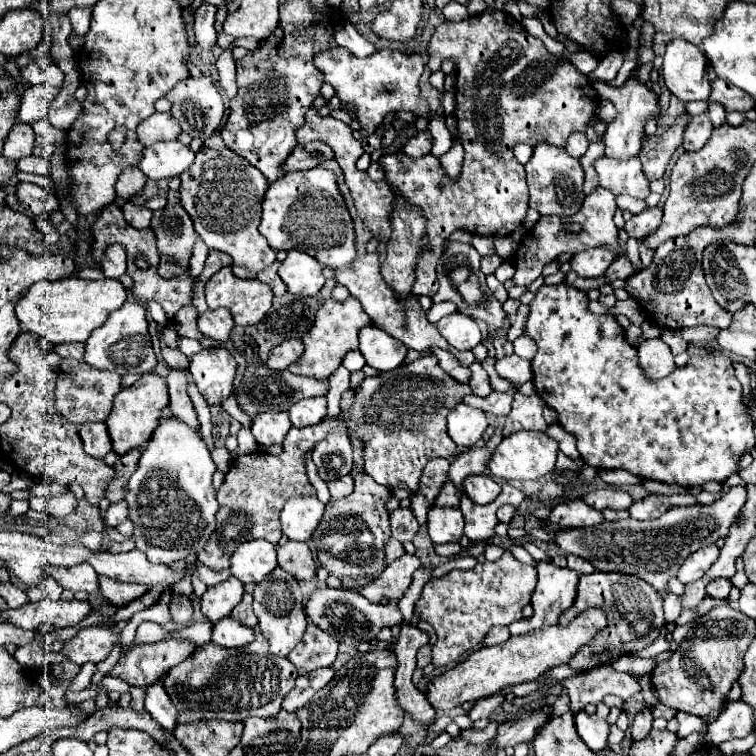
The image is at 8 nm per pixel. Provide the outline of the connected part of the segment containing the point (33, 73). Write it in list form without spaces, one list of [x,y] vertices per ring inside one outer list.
[[[33,58],[27,66],[23,66],[21,70],[21,78],[27,84],[43,84],[43,82],[51,82],[53,86],[61,86],[63,82],[63,74],[61,70],[47,58]]]

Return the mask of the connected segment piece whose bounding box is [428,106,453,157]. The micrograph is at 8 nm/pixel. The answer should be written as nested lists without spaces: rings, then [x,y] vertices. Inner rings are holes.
[[[441,106],[437,111],[437,114],[435,114],[433,119],[429,122],[428,126],[428,131],[433,138],[431,153],[436,157],[447,152],[453,142],[451,133],[445,126],[445,116],[443,107]]]

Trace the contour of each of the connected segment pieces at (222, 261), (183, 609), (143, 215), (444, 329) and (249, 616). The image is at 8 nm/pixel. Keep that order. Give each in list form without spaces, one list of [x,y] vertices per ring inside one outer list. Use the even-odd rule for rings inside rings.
[[[209,250],[207,262],[205,262],[205,270],[203,270],[203,278],[211,278],[213,272],[217,272],[219,268],[231,266],[231,258],[225,252],[217,252],[217,250]]]
[[[173,594],[171,602],[169,602],[169,612],[171,612],[171,622],[175,622],[175,624],[189,624],[191,618],[193,618],[191,596]]]
[[[125,202],[121,206],[125,220],[133,226],[133,228],[149,228],[149,220],[151,220],[151,210],[147,210],[145,206],[135,206],[131,202]]]
[[[453,312],[437,322],[437,328],[441,336],[457,350],[471,350],[481,342],[481,332],[479,326],[475,324],[473,318]]]
[[[243,594],[243,600],[231,610],[231,618],[237,620],[239,624],[255,628],[257,626],[257,616],[253,614],[251,604],[253,604],[253,596],[251,594]]]

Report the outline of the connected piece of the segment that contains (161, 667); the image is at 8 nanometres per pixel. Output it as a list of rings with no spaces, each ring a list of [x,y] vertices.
[[[161,640],[133,646],[123,654],[107,676],[121,678],[129,686],[151,686],[167,670],[183,662],[197,646],[187,640]]]

